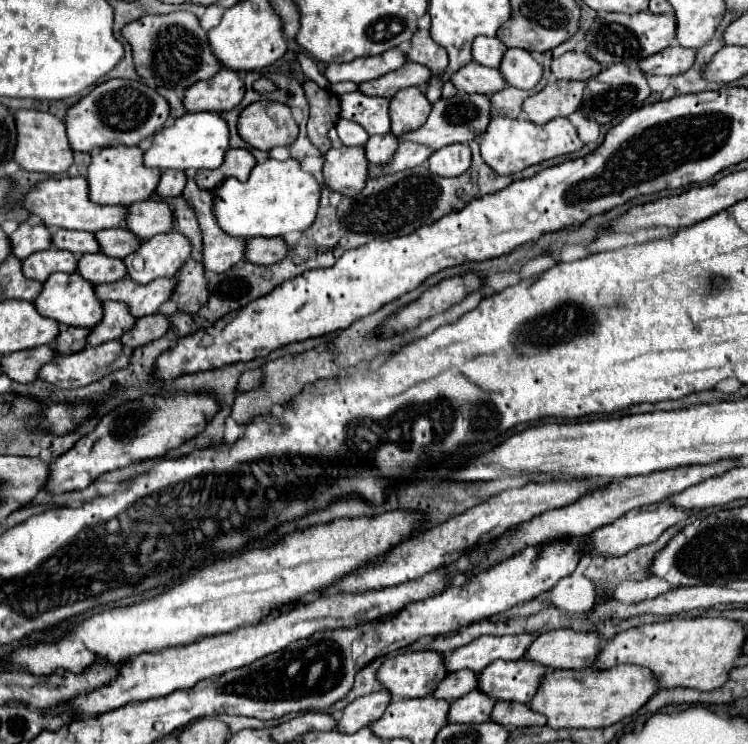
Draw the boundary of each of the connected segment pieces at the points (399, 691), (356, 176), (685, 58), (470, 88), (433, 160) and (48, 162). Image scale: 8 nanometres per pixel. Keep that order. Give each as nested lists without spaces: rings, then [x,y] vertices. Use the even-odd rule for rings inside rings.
[[[410,651],[386,659],[376,671],[378,683],[392,697],[426,697],[446,677],[442,669],[442,653]]]
[[[346,147],[330,149],[324,155],[324,185],[330,191],[342,193],[346,197],[358,195],[368,181],[368,161],[364,157],[362,147]]]
[[[680,45],[666,47],[660,53],[654,53],[638,63],[638,69],[646,75],[680,75],[688,71],[694,63],[696,51],[694,49],[682,49]]]
[[[470,61],[462,69],[450,75],[450,83],[464,93],[482,93],[482,95],[492,95],[498,89],[502,89],[506,83],[502,81],[502,75],[498,69],[486,69],[484,65],[478,65]]]
[[[448,145],[438,153],[432,153],[428,159],[430,171],[440,177],[456,177],[462,175],[472,163],[468,145]]]
[[[16,111],[14,121],[16,121],[16,131],[18,131],[14,161],[20,167],[24,167],[26,171],[56,175],[56,173],[64,173],[72,165],[74,157],[66,139],[66,127],[58,117],[44,111]]]

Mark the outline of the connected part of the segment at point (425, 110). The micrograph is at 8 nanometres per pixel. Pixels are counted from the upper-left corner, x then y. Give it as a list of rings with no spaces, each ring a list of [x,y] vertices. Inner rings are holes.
[[[418,87],[400,89],[390,99],[390,121],[392,133],[410,133],[424,125],[430,113],[430,101]]]

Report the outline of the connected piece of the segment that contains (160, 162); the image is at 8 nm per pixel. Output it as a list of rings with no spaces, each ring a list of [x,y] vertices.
[[[208,111],[186,113],[178,117],[172,125],[166,125],[154,135],[152,147],[144,153],[144,165],[156,169],[218,169],[228,151],[228,125],[226,121]]]

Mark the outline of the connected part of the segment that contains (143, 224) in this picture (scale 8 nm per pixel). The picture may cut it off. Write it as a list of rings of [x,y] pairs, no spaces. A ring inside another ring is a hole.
[[[140,201],[126,207],[124,227],[140,241],[172,231],[172,211],[164,201]]]

